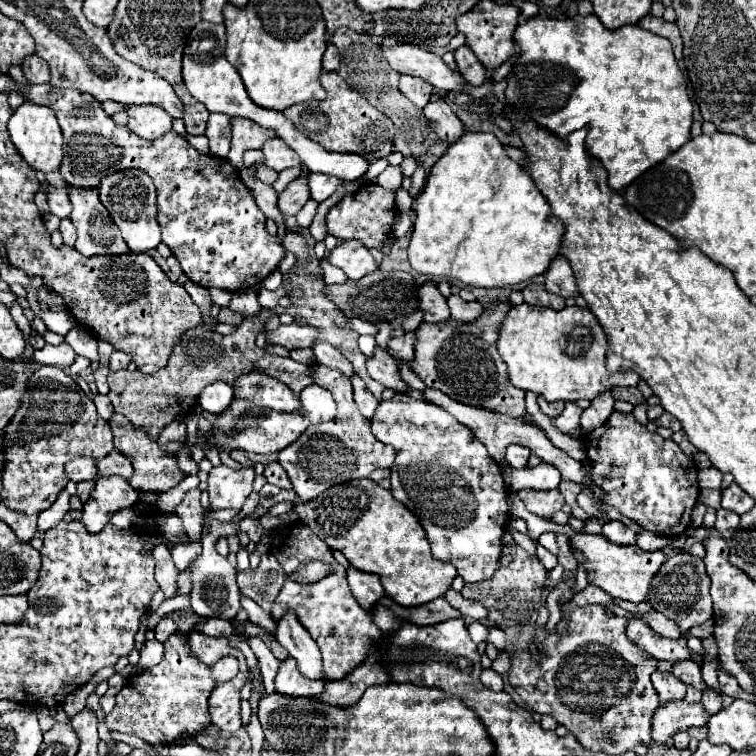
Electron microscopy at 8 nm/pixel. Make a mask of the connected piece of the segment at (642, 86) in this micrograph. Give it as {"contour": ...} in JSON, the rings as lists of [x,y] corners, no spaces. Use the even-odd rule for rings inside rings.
{"contour":[[[575,15],[563,21],[531,17],[515,29],[515,41],[519,43],[521,57],[507,77],[505,103],[521,107],[527,117],[561,139],[571,131],[589,125],[587,149],[607,169],[611,189],[625,189],[645,173],[645,169],[659,165],[669,153],[691,139],[693,103],[687,95],[685,77],[665,37],[657,37],[639,25],[623,25],[613,31],[605,29],[595,15]]]}

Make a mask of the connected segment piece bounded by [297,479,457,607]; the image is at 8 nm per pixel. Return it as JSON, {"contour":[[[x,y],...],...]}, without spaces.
{"contour":[[[355,479],[355,481],[341,483],[341,485],[333,485],[325,493],[321,493],[319,497],[315,497],[313,501],[301,503],[297,515],[329,547],[339,549],[353,567],[357,567],[359,571],[377,573],[383,579],[385,593],[395,603],[399,603],[403,607],[419,607],[419,605],[425,605],[425,603],[429,603],[429,601],[445,595],[445,591],[451,587],[451,581],[457,577],[453,565],[437,561],[431,555],[425,529],[421,527],[421,523],[417,521],[417,517],[409,509],[405,509],[405,505],[401,505],[391,495],[391,491],[383,489],[379,483],[375,483],[371,479]]]}

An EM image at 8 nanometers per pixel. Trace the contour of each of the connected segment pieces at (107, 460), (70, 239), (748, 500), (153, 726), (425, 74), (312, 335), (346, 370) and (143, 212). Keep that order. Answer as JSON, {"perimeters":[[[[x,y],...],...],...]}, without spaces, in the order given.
{"perimeters":[[[[113,451],[113,453],[105,455],[103,459],[99,459],[97,471],[99,471],[99,475],[105,475],[105,477],[107,475],[121,475],[123,479],[129,479],[133,475],[133,465],[121,453]]],[[[69,217],[61,221],[59,231],[61,231],[61,235],[63,235],[63,243],[65,243],[65,245],[75,245],[75,237],[77,237],[77,235],[75,235],[75,229],[73,229],[73,223],[71,223]]],[[[731,483],[727,489],[723,489],[723,499],[721,499],[723,509],[729,509],[729,511],[743,515],[753,505],[755,505],[753,497],[749,497],[749,493],[745,493],[737,483]]],[[[171,635],[165,641],[165,655],[159,665],[135,673],[127,679],[127,685],[117,693],[113,711],[105,717],[109,731],[131,733],[149,745],[175,743],[179,739],[189,739],[205,731],[209,721],[207,699],[219,681],[231,679],[239,671],[235,657],[223,657],[215,667],[201,663],[187,645],[185,637]]],[[[407,43],[395,47],[383,47],[383,51],[385,59],[393,69],[413,77],[421,77],[441,91],[461,91],[467,85],[465,77],[461,77],[457,69],[453,71],[451,67],[447,67],[441,61],[441,57],[431,51],[411,47]]],[[[279,325],[277,331],[267,333],[267,341],[275,345],[283,345],[289,351],[291,349],[303,349],[311,347],[315,339],[321,339],[321,329],[311,325]]],[[[315,341],[313,352],[317,365],[329,365],[331,369],[341,371],[341,373],[343,373],[345,377],[349,377],[349,379],[355,375],[353,363],[351,363],[339,349],[331,347],[327,341]]],[[[121,169],[111,173],[101,179],[99,195],[133,253],[147,253],[161,243],[161,227],[157,225],[157,191],[147,173],[141,169]]]]}

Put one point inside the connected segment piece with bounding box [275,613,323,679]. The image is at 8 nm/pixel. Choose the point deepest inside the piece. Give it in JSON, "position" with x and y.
{"position":[290,633]}

